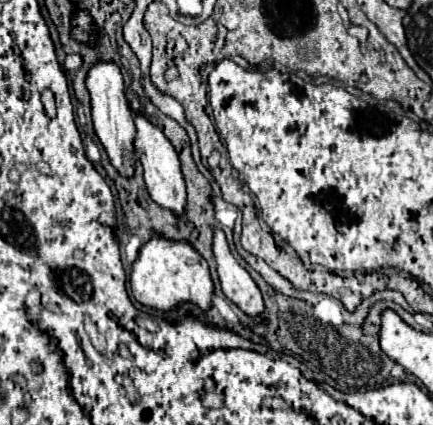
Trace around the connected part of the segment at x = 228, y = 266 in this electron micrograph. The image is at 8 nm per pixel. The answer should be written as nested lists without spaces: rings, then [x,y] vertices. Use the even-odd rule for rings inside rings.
[[[214,229],[212,251],[214,251],[216,265],[218,265],[218,279],[220,279],[220,287],[222,287],[224,295],[232,303],[236,303],[246,315],[250,315],[250,317],[260,315],[264,311],[262,293],[256,287],[250,273],[230,253],[226,235],[220,229]]]

